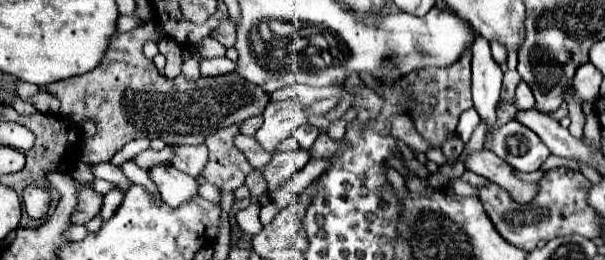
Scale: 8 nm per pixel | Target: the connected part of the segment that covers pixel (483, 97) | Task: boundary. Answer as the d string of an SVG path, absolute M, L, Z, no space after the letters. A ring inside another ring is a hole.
M477 34L473 44L473 102L479 116L487 122L487 130L491 130L495 122L501 80L503 72L491 56L489 40L483 40Z

